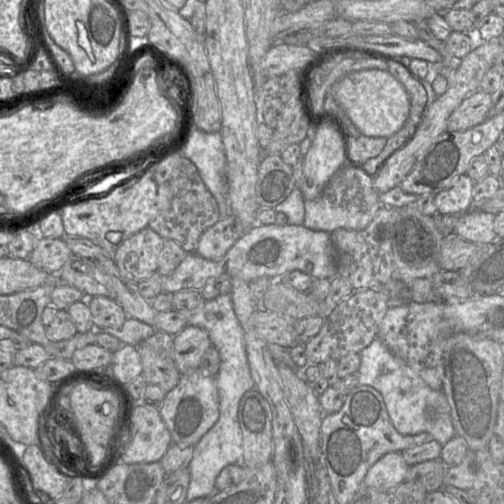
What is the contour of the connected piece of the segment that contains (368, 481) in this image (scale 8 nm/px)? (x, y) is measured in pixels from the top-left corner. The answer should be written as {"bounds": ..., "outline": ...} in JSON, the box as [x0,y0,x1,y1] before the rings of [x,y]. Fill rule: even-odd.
{"bounds":[363,452,409,491],"outline":[[[401,452],[387,453],[370,467],[363,485],[379,491],[392,490],[405,481],[409,467]]]}

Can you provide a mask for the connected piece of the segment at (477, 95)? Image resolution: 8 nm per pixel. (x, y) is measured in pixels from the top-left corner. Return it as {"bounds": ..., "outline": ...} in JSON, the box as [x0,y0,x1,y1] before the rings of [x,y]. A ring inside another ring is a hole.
{"bounds":[447,90,491,131],"outline":[[[481,90],[467,96],[448,118],[447,131],[464,131],[483,123],[488,118],[491,102],[491,94]]]}

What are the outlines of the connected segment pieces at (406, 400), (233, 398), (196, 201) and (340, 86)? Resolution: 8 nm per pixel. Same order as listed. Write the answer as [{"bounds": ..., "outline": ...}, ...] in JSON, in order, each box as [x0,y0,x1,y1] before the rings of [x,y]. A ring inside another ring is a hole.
[{"bounds":[359,337,456,446],"outline":[[[376,337],[359,355],[359,385],[371,386],[382,395],[390,421],[398,433],[428,433],[442,446],[456,435],[450,406],[442,390],[431,389],[402,359],[395,356],[380,338]]]},{"bounds":[186,293,255,503],"outline":[[[231,293],[205,301],[204,304],[188,318],[188,325],[205,329],[220,355],[220,367],[215,376],[219,393],[219,418],[193,447],[193,457],[188,466],[190,484],[186,503],[200,497],[210,497],[215,491],[215,481],[221,470],[235,463],[242,463],[243,442],[238,422],[238,407],[245,392],[255,388],[250,373],[245,348],[244,331],[233,308]]]},{"bounds":[148,156,220,253],"outline":[[[181,156],[168,184],[171,189],[171,208],[150,221],[148,227],[163,239],[178,242],[187,253],[196,253],[201,235],[220,219],[218,204],[203,183],[194,163],[184,156]]]},{"bounds":[332,68,410,138],"outline":[[[370,68],[339,71],[341,77],[332,86],[332,95],[360,132],[369,137],[389,138],[399,131],[409,117],[410,102],[403,85],[388,71]]]}]

